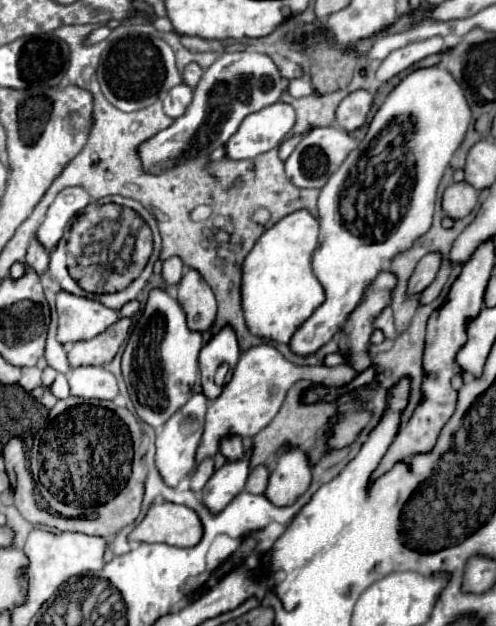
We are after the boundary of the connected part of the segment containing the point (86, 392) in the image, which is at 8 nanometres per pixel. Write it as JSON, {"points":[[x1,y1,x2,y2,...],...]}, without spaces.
{"points":[[85,365,75,367,67,373,71,395,81,399,115,399,117,379,105,367]]}

